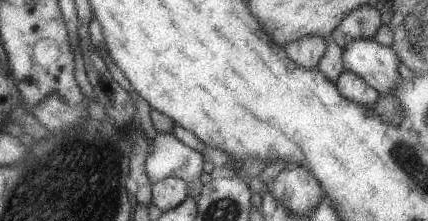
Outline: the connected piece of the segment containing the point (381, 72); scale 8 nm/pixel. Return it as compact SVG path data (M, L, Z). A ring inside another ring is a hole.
M360 38L348 42L341 58L343 66L360 76L380 97L391 93L400 82L396 53L391 47L376 43L373 39Z

